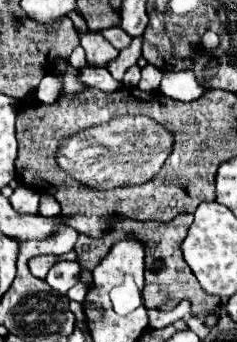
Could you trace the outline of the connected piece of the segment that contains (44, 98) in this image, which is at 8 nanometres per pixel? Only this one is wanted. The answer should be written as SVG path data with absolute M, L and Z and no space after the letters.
M48 73L40 81L37 91L37 99L44 104L51 104L60 97L61 87L63 83L55 76Z

